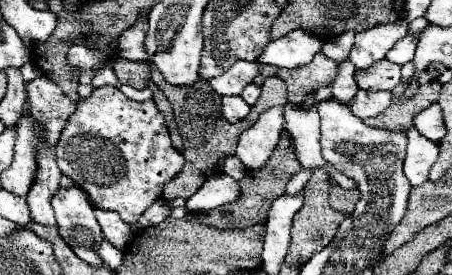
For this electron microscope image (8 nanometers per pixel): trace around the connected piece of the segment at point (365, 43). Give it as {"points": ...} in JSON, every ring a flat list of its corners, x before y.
{"points":[[404,19,394,21,390,25,376,25,362,33,356,33,354,47,350,51,350,61,358,71,372,67,382,61,386,53,408,33,408,23]]}

